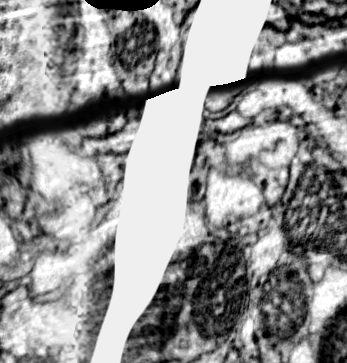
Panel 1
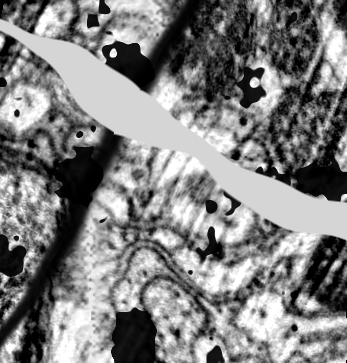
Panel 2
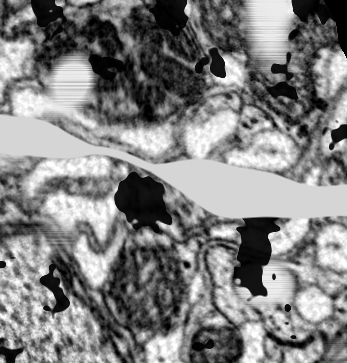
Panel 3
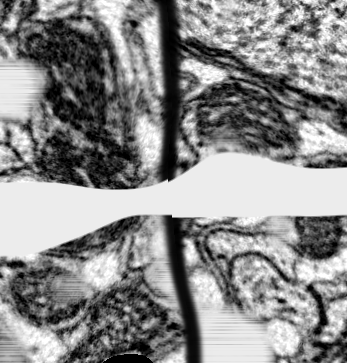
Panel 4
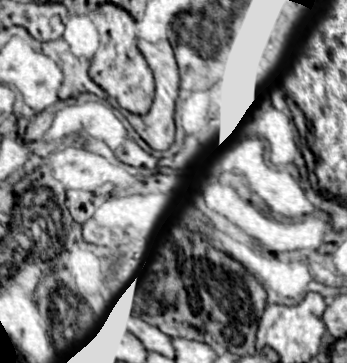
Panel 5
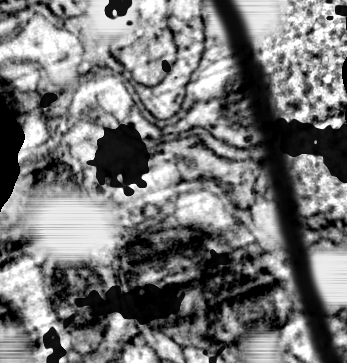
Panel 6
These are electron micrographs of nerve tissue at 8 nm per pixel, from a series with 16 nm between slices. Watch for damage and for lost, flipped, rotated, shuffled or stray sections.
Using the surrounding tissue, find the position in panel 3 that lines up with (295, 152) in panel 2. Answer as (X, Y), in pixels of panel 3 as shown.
(283, 102)

